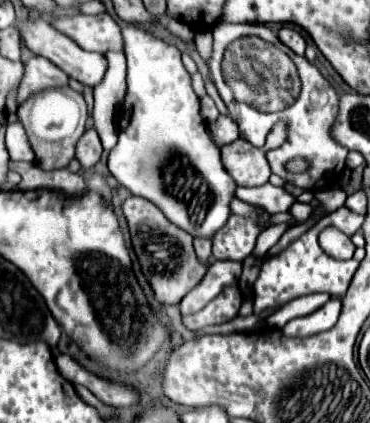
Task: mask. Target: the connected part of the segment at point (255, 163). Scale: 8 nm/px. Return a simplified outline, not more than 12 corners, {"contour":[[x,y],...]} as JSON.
{"contour":[[239,138],[221,148],[237,186],[261,186],[271,170],[265,150]]}

